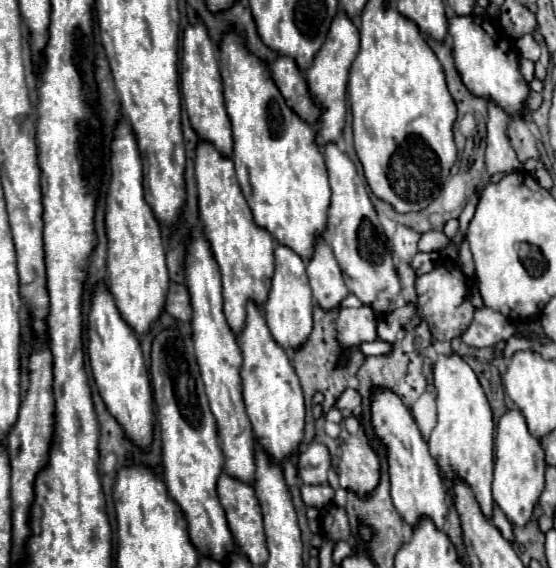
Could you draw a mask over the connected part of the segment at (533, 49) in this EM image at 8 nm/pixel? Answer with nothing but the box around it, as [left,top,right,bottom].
[516,34,540,62]

